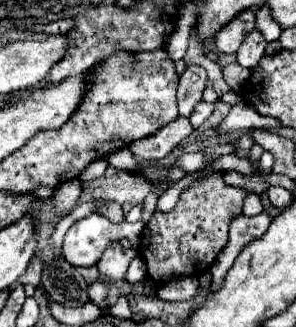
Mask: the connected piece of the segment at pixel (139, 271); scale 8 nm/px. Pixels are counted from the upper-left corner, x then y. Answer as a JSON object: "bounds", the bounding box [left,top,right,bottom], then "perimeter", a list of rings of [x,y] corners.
{"bounds":[125,256,147,282],"perimeter":[[[137,256],[131,264],[129,264],[129,270],[125,274],[125,280],[129,282],[143,282],[147,278],[147,270],[145,270],[145,262],[141,262],[141,258]]]}

